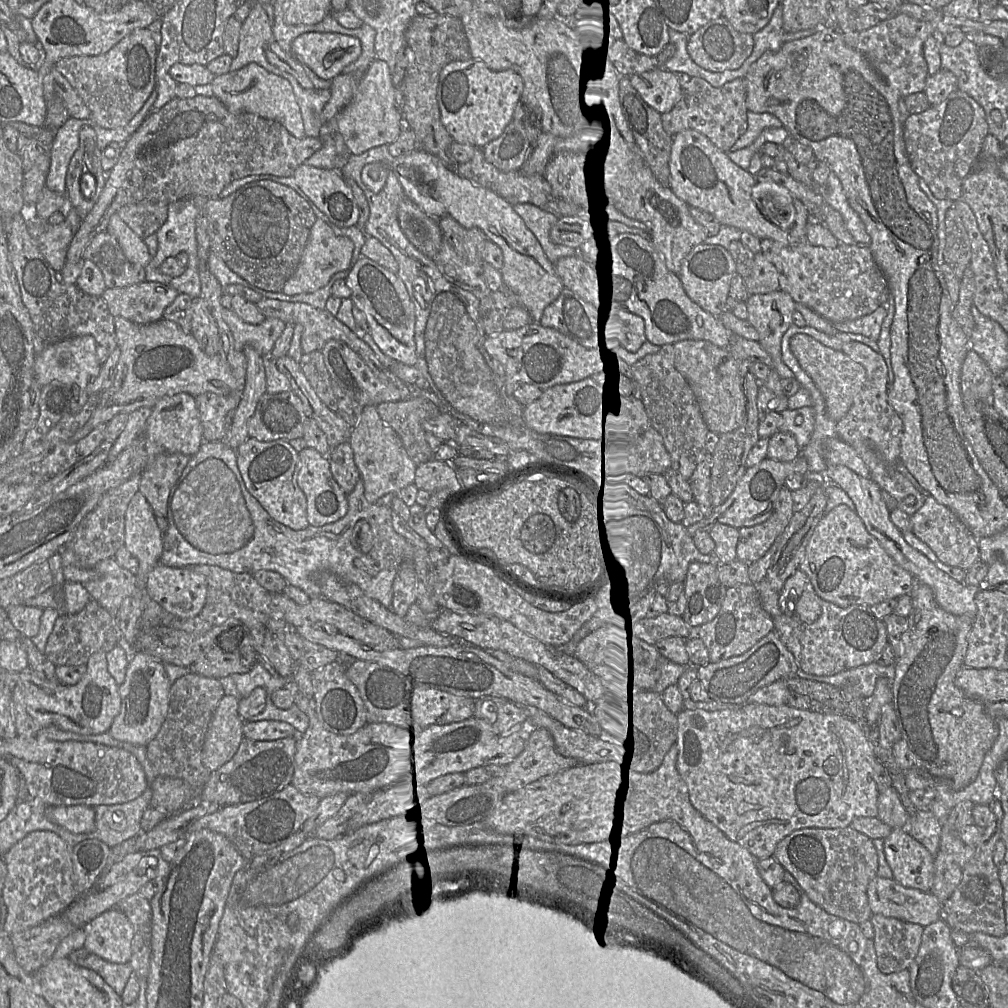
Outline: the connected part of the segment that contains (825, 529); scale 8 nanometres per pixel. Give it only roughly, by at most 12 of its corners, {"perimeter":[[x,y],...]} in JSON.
{"perimeter":[[844,504],[799,569],[841,607],[910,595],[913,575]]}

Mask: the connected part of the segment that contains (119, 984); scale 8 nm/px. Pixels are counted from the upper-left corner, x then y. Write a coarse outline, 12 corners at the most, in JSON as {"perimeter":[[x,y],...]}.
{"perimeter":[[85,947],[69,959],[95,971],[120,996],[133,974],[130,962],[112,963]]}

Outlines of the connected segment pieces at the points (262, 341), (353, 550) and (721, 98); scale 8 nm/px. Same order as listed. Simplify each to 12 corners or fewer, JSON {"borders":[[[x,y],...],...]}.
{"borders":[[[228,308],[222,317],[237,350],[270,357],[286,327],[277,318],[250,324]],[[207,441],[171,490],[160,564],[328,570],[391,608],[413,546],[360,478],[336,522],[293,530]],[[699,77],[661,114],[671,136],[696,130],[728,153],[747,131],[747,84]]]}

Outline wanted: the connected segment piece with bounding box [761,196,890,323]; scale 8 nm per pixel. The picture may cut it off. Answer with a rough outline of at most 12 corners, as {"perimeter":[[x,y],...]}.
{"perimeter":[[761,239],[779,288],[831,323],[890,298],[867,246],[789,244]]}

